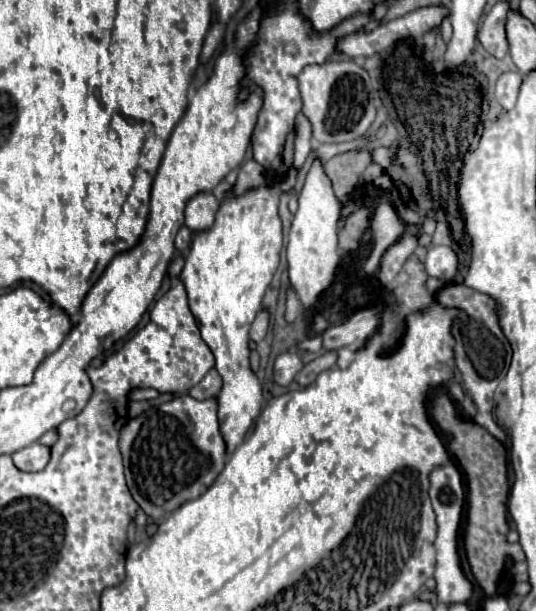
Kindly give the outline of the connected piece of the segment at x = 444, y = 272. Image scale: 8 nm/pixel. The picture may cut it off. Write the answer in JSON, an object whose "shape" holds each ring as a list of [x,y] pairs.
{"shape":[[[431,245],[425,259],[425,269],[431,277],[451,279],[457,271],[457,255],[447,245]]]}

